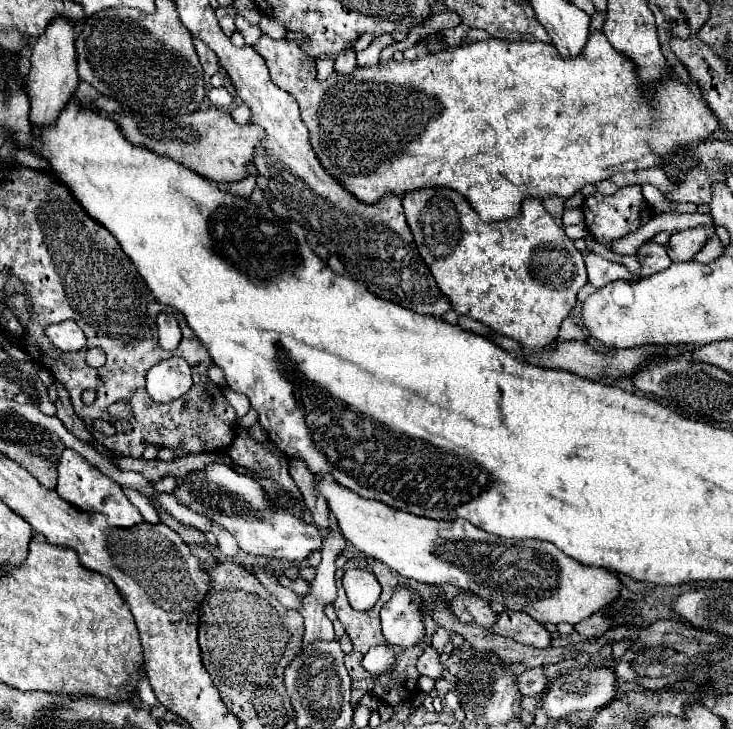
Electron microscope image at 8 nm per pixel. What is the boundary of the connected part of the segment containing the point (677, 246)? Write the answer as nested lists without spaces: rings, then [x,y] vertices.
[[[695,226],[695,228],[679,230],[671,234],[671,240],[667,244],[669,256],[673,258],[673,262],[691,260],[713,234],[715,234],[715,226]]]

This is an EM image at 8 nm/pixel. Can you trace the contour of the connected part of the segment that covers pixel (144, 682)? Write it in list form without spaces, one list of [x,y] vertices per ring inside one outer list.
[[[139,672],[139,686],[137,686],[137,694],[139,694],[139,698],[141,698],[141,702],[145,704],[145,706],[155,706],[157,704],[157,698],[155,698],[155,694],[153,694],[153,690],[151,690],[151,686],[149,686],[149,680],[145,678],[145,674],[143,672]]]

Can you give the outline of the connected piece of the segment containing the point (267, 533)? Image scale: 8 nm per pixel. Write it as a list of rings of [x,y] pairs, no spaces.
[[[211,462],[203,470],[189,472],[173,490],[173,496],[197,514],[203,514],[231,532],[243,552],[257,556],[273,556],[287,560],[305,560],[309,552],[321,548],[319,530],[293,516],[289,510],[279,510],[271,504],[263,486],[243,474],[237,474],[231,466]]]

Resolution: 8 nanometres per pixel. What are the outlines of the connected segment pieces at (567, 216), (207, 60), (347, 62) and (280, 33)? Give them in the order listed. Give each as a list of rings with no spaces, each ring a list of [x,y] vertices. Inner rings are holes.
[[[581,208],[565,210],[562,215],[562,223],[565,226],[584,223],[585,218]]]
[[[197,38],[193,40],[193,46],[195,46],[197,54],[199,54],[199,60],[201,60],[203,70],[205,70],[209,76],[213,76],[213,74],[219,70],[219,60],[217,60],[215,52],[213,52],[205,42],[201,42],[201,40],[197,40]]]
[[[349,50],[349,52],[339,54],[339,56],[335,58],[335,72],[337,72],[337,74],[343,74],[343,76],[353,74],[355,68],[357,68],[357,62],[355,62],[355,50]]]
[[[261,18],[259,28],[261,28],[261,32],[263,32],[265,36],[269,36],[269,38],[273,38],[273,40],[281,40],[281,38],[285,36],[285,32],[287,32],[287,28],[285,28],[283,24],[275,22],[273,18]]]

